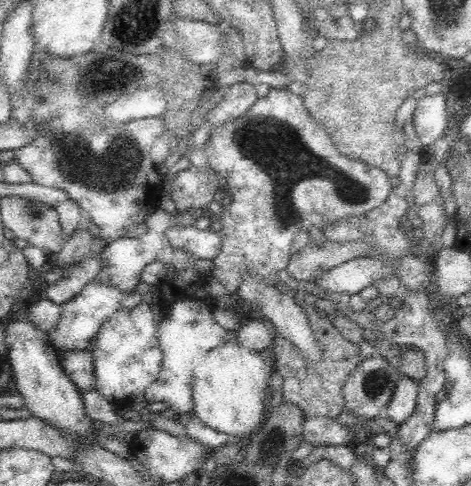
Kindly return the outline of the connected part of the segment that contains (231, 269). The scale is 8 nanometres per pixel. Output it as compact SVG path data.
M281 87L280 89L271 88L266 96L258 99L256 104L244 112L244 114L228 122L224 122L222 126L218 126L216 130L212 131L210 138L207 139L202 148L208 156L209 167L215 170L222 178L226 179L226 189L231 194L233 200L227 208L220 213L220 217L222 217L222 228L220 231L222 231L223 248L221 254L218 254L218 257L213 261L213 268L210 273L210 276L218 279L229 293L239 291L241 282L244 280L246 274L260 274L263 278L266 278L269 284L279 284L279 273L289 266L289 260L291 259L290 249L296 234L302 230L319 232L320 229L324 225L329 224L330 221L340 221L341 218L344 217L354 222L358 220L362 221L365 212L386 202L395 183L393 176L379 169L377 166L368 166L365 162L347 157L338 152L338 149L334 147L330 133L326 130L326 125L318 123L310 114L310 111L303 105L301 95L292 93L288 87Z

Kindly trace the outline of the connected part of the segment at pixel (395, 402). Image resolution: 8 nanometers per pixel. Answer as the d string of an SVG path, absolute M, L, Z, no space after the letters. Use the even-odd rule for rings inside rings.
M408 377L398 380L392 400L387 405L388 420L394 424L402 424L414 414L418 401L418 383Z

